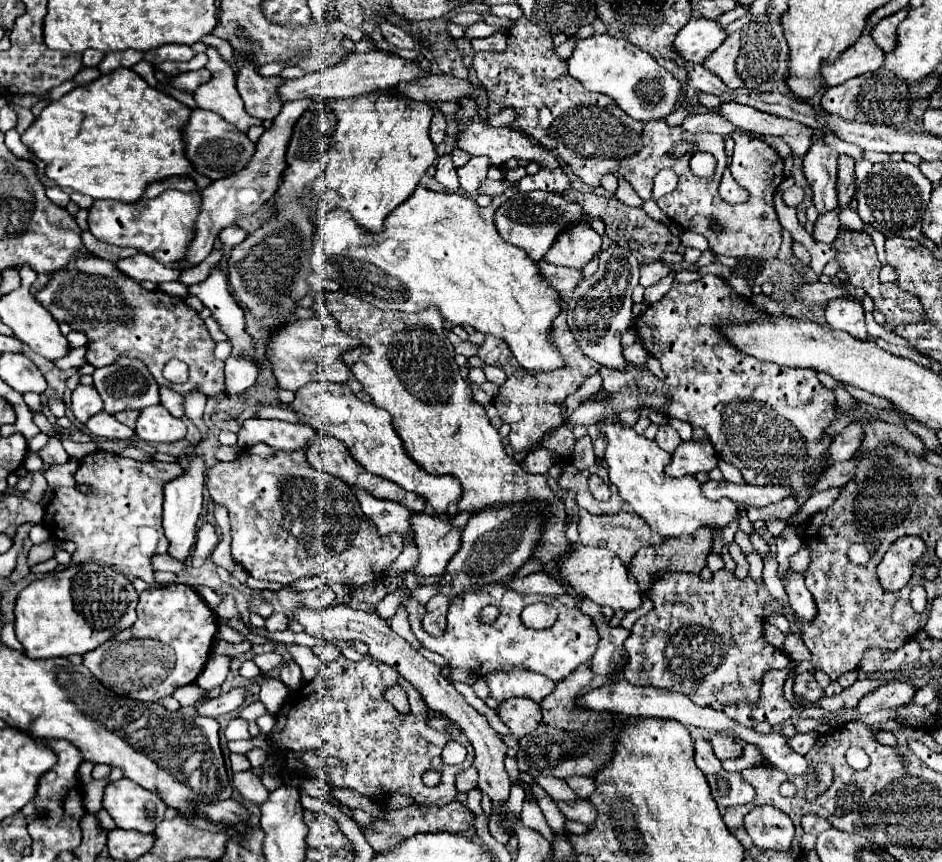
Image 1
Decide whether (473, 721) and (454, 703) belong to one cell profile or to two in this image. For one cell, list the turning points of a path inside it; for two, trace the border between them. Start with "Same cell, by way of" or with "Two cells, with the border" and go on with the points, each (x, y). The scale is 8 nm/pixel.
Same cell, by way of (472, 716)

